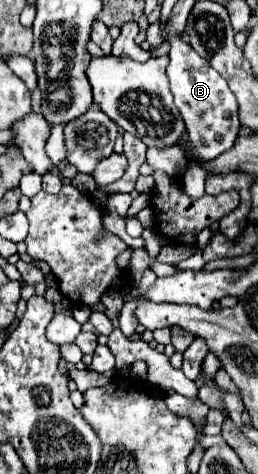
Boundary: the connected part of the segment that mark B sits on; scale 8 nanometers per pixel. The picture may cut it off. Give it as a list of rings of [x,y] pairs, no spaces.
[[[170,35],[170,65],[168,65],[168,77],[170,77],[170,89],[174,93],[174,103],[182,113],[182,119],[186,123],[186,151],[190,161],[212,161],[220,153],[228,151],[240,129],[238,121],[238,105],[236,97],[228,87],[228,81],[212,69],[212,65],[202,59],[184,39],[182,35]]]

